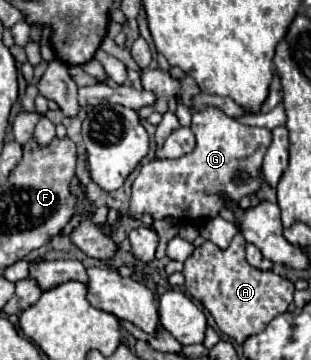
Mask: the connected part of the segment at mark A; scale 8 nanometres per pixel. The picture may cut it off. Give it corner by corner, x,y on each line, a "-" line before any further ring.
240,232
231,240
227,250
219,250
213,242
205,242
187,258
183,270
187,292
209,310
219,330
239,344
243,344
249,336
263,332
275,316
287,312
295,292
293,282
287,278
277,276
271,270
261,272
251,268
245,260
245,244
247,242

